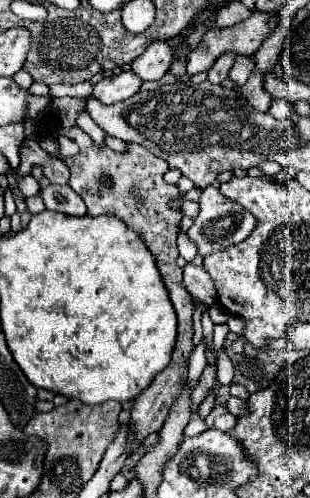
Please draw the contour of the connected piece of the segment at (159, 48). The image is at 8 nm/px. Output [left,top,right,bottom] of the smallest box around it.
[132,40,172,80]

